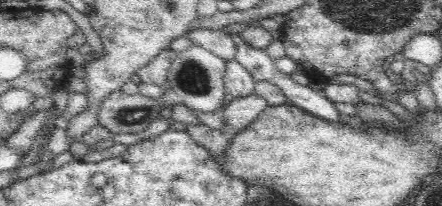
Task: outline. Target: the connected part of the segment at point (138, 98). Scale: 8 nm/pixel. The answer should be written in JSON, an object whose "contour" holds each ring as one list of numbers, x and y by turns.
{"contour":[[118,89,103,100,97,122,114,134,136,134,144,132,154,120,158,120,160,110,162,105,156,98,139,92,127,94]]}

